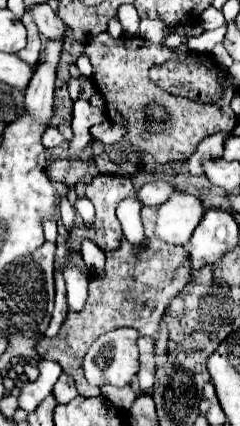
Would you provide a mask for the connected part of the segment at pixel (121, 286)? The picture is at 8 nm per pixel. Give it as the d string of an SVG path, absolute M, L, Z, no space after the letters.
M144 206L142 208L142 224L148 238L148 250L138 252L128 240L122 240L122 246L110 254L106 254L106 274L102 278L92 278L88 288L88 300L82 312L68 312L62 330L56 338L42 338L36 346L38 354L46 360L56 360L66 374L76 380L78 394L82 396L98 396L100 388L94 388L86 382L82 360L92 346L92 342L120 326L132 326L140 332L140 336L154 336L158 332L158 324L162 314L170 306L170 300L180 294L180 290L192 278L190 266L190 252L184 246L172 246L162 242L154 228L156 228L156 208Z

